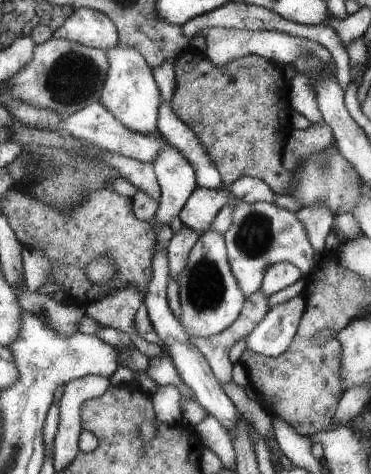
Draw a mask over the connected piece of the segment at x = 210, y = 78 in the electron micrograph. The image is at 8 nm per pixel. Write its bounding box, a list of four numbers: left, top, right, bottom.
[170,48,293,196]

